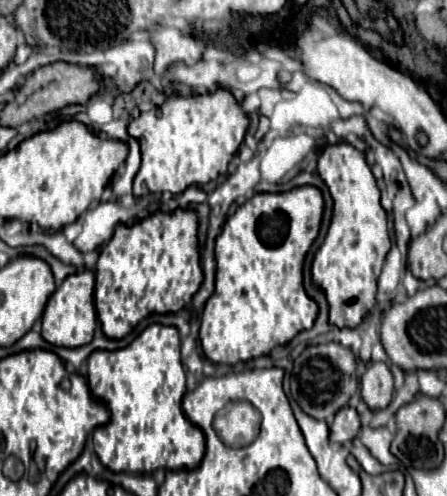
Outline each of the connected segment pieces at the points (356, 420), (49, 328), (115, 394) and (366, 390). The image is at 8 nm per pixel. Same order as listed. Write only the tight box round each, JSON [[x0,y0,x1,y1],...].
[[330,407,360,445],[42,271,96,347],[88,325,204,475],[360,363,394,411]]

